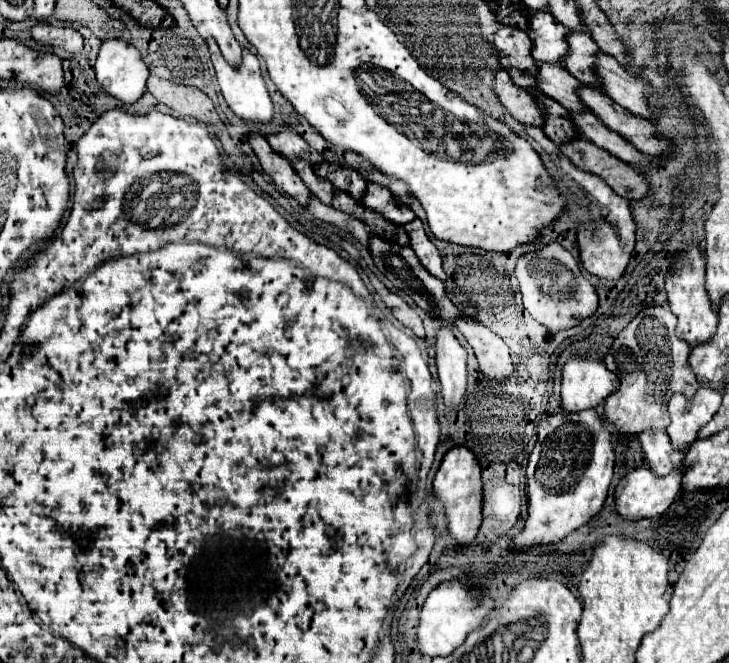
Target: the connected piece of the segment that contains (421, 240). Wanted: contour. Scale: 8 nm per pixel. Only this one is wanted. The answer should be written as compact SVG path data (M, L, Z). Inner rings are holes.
M413 219L405 225L405 231L409 233L411 239L411 249L415 251L415 255L419 257L421 265L437 279L445 281L445 271L441 267L441 255L437 251L437 247L431 243L431 239L425 233L425 227L421 223L421 219Z

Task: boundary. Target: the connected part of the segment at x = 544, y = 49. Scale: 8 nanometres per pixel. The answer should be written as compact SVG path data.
M539 11L531 17L533 59L539 63L561 63L567 55L569 29L553 19L551 13Z

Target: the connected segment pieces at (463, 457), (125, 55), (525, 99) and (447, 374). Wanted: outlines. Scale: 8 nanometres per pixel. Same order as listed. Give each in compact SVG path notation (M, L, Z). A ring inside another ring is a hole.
M453 447L445 453L441 467L435 475L433 481L435 493L437 497L443 501L445 505L445 513L447 513L447 521L449 521L449 533L453 535L453 539L461 545L471 543L481 527L483 521L483 481L481 481L481 465L475 459L475 455L471 453L471 449L467 447Z
M123 39L103 41L95 61L95 73L101 87L123 103L135 103L145 93L149 77L139 49Z
M505 69L495 73L495 93L499 93L501 103L511 111L517 121L533 127L543 127L545 117L539 103L529 89L517 87Z
M441 327L437 331L435 349L445 407L455 407L467 389L467 351L455 339L451 327Z

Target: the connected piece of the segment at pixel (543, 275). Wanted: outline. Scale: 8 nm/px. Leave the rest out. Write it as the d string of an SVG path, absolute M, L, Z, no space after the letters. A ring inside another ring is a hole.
M549 243L541 251L523 255L517 263L515 277L521 287L525 309L553 335L575 327L579 319L591 317L599 307L595 287L583 277L577 259L559 243Z

